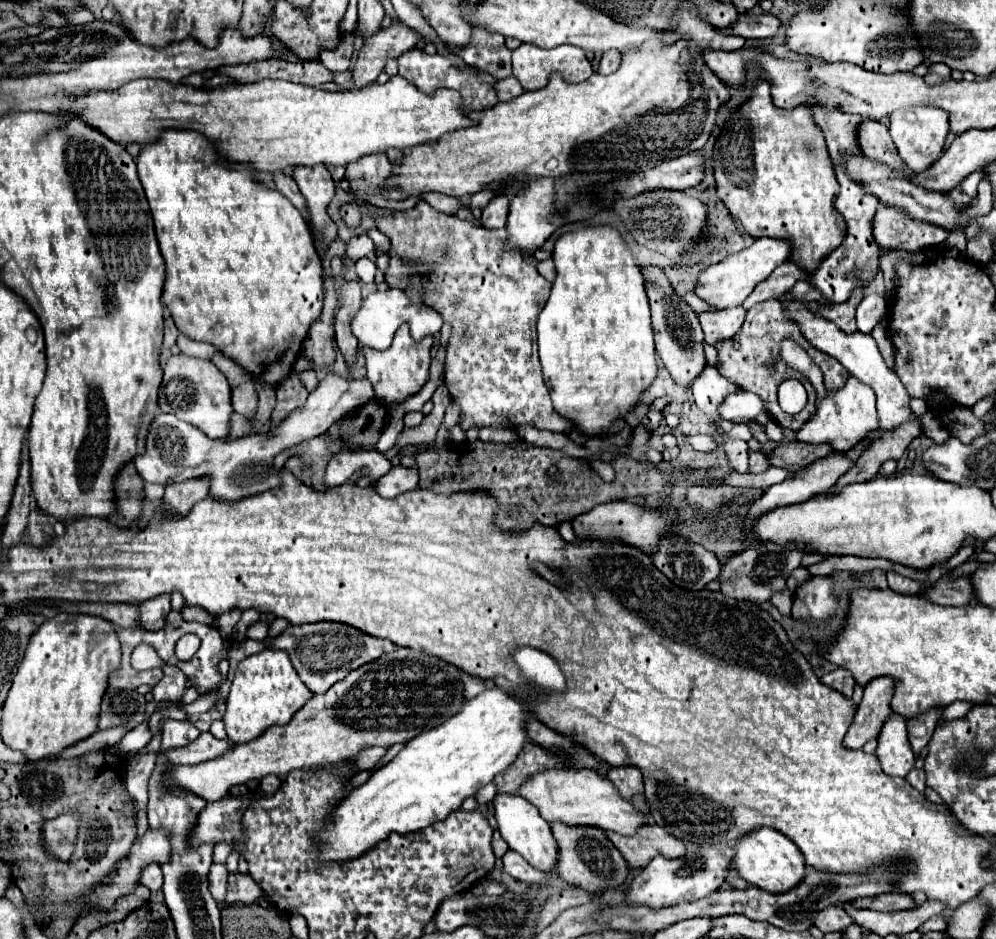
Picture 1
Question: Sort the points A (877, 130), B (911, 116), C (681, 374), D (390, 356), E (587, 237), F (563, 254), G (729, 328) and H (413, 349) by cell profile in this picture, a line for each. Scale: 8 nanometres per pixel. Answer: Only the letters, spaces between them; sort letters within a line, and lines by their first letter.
A
B
C
D H
E F
G

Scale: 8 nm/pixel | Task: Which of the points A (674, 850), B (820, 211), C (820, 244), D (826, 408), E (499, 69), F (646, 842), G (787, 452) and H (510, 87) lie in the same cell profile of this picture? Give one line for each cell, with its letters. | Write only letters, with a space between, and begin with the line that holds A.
A F
B C
D
E
G
H

